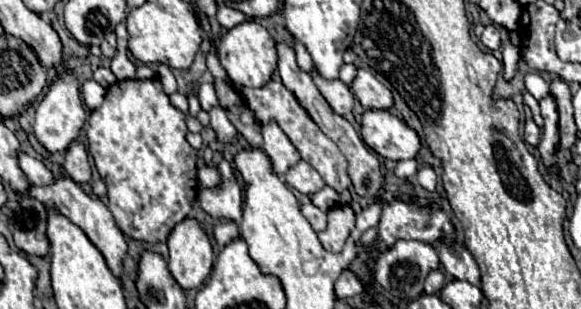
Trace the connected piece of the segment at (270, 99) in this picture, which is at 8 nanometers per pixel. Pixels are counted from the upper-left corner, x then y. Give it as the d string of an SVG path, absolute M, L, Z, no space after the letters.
M269 81L259 89L243 87L243 101L255 113L261 125L267 125L267 121L275 121L283 129L283 133L291 139L295 149L301 153L301 159L313 165L329 187L333 187L339 193L351 187L351 177L347 173L347 159L343 157L343 153L339 153L339 147L315 125L315 121L311 121L309 113L299 105L297 97L281 81Z

